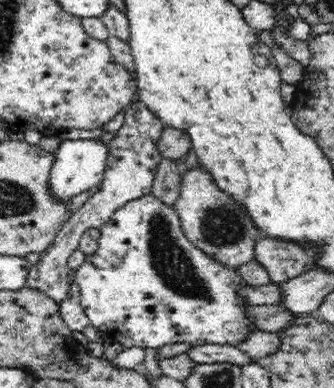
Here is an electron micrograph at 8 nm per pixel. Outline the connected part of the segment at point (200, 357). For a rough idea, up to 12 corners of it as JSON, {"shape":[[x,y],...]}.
{"shape":[[205,344],[186,355],[199,364],[246,366],[252,358],[237,346]]}

